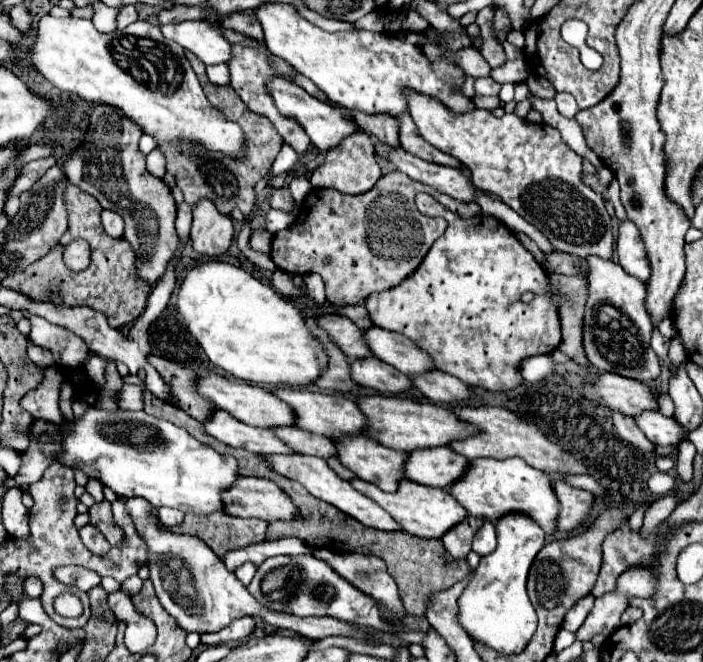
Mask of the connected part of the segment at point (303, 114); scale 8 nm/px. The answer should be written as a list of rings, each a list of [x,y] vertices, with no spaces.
[[[279,76],[271,78],[265,86],[267,86],[267,92],[273,98],[277,110],[281,112],[281,116],[295,120],[307,132],[307,136],[311,138],[313,146],[317,146],[319,150],[329,150],[329,148],[337,146],[341,142],[341,138],[349,136],[349,134],[353,134],[357,130],[355,124],[353,124],[353,120],[345,118],[345,114],[339,108],[335,108],[331,104],[327,106],[325,102],[309,96],[305,90],[301,90],[299,86],[291,84],[291,82],[287,82],[287,80],[279,78]]]

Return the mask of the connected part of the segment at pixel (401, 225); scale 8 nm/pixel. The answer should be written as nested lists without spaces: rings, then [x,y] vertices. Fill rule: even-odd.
[[[401,172],[385,174],[383,178],[377,180],[377,184],[371,190],[367,190],[363,194],[355,194],[355,196],[341,194],[331,188],[313,188],[303,202],[303,220],[273,236],[271,260],[277,264],[277,268],[281,268],[289,274],[309,274],[309,272],[321,274],[321,278],[325,282],[327,300],[331,304],[337,304],[337,306],[361,304],[369,294],[389,290],[389,286],[397,286],[397,282],[405,280],[419,266],[419,262],[423,260],[423,256],[427,254],[431,244],[443,234],[443,230],[445,230],[443,220],[423,216],[415,208],[415,196],[419,192],[427,192],[427,194],[435,196],[435,200],[439,200],[449,210],[457,212],[461,218],[469,218],[469,216],[481,212],[477,202],[455,200],[431,186],[411,180],[409,176],[405,176]]]

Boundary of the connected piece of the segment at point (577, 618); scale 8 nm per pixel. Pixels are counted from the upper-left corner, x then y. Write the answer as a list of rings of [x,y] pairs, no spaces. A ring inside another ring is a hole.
[[[593,594],[581,598],[581,602],[577,602],[577,606],[575,606],[573,610],[569,610],[569,614],[565,616],[563,628],[567,628],[567,630],[579,630],[579,626],[585,622],[589,610],[593,608],[593,602],[595,602],[595,596],[593,596]]]

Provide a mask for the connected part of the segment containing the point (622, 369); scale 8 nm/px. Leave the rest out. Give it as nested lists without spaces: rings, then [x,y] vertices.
[[[585,258],[589,264],[589,298],[583,318],[583,348],[589,364],[599,372],[617,372],[639,382],[659,376],[659,358],[651,350],[651,318],[643,306],[645,282],[627,274],[615,260]]]

